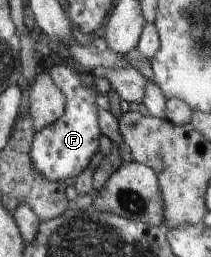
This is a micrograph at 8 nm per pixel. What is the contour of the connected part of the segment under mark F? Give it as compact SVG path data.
M52 64L49 74L56 82L56 86L60 88L60 92L64 94L66 108L64 108L64 114L55 123L37 131L32 141L30 160L38 174L42 174L51 183L57 184L67 178L80 175L80 172L84 172L88 168L92 156L98 150L100 128L98 128L98 108L96 108L96 100L94 100L96 90L92 86L86 86L82 82L82 78L68 66Z

